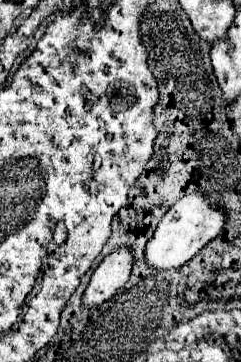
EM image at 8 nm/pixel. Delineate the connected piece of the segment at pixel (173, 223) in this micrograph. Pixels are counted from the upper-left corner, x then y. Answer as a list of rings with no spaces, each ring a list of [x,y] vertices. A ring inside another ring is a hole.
[[[185,195],[179,199],[159,221],[155,233],[147,241],[145,247],[145,263],[155,269],[179,269],[191,257],[195,257],[211,239],[215,239],[225,225],[225,213],[209,205],[209,201],[199,195]]]

